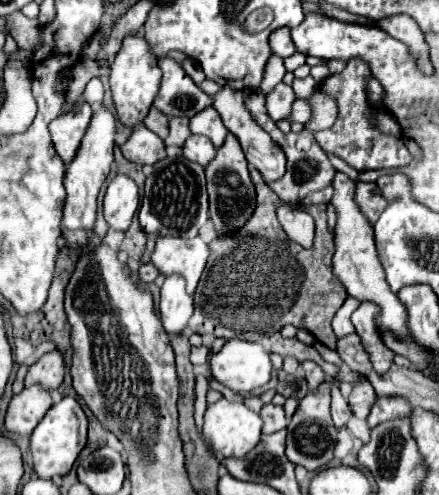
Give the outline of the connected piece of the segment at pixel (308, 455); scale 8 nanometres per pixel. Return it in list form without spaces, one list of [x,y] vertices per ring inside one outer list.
[[[322,384],[318,390],[308,392],[302,400],[298,410],[292,416],[292,422],[288,424],[288,436],[286,436],[286,456],[292,464],[304,466],[306,470],[322,470],[330,464],[334,458],[334,448],[338,442],[338,430],[332,424],[330,418],[330,386]]]

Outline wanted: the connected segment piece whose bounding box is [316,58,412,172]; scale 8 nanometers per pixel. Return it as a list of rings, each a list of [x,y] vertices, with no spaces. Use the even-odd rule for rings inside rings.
[[[352,58],[342,74],[330,76],[322,82],[322,88],[338,98],[338,118],[330,130],[316,132],[316,140],[324,152],[332,152],[356,170],[380,170],[380,168],[400,168],[406,166],[412,156],[400,138],[384,134],[376,126],[376,114],[366,96],[366,84],[372,80],[368,64],[360,58]]]

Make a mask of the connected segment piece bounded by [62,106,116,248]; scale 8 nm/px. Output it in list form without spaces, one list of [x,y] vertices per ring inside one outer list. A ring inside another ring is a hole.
[[[102,106],[90,120],[90,126],[86,130],[86,136],[74,156],[74,160],[70,162],[70,166],[66,168],[66,202],[64,202],[64,218],[62,218],[62,234],[66,236],[66,242],[70,248],[82,246],[86,244],[88,238],[88,230],[92,230],[94,220],[96,220],[96,198],[100,192],[102,182],[106,180],[110,166],[114,162],[114,136],[116,136],[116,118],[114,114]]]

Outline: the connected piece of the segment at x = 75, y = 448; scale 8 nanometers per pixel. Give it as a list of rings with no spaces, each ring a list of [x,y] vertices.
[[[64,396],[58,404],[54,404],[30,436],[30,452],[32,452],[32,464],[36,474],[40,478],[68,474],[80,450],[86,446],[86,428],[88,428],[88,420],[76,398]]]

